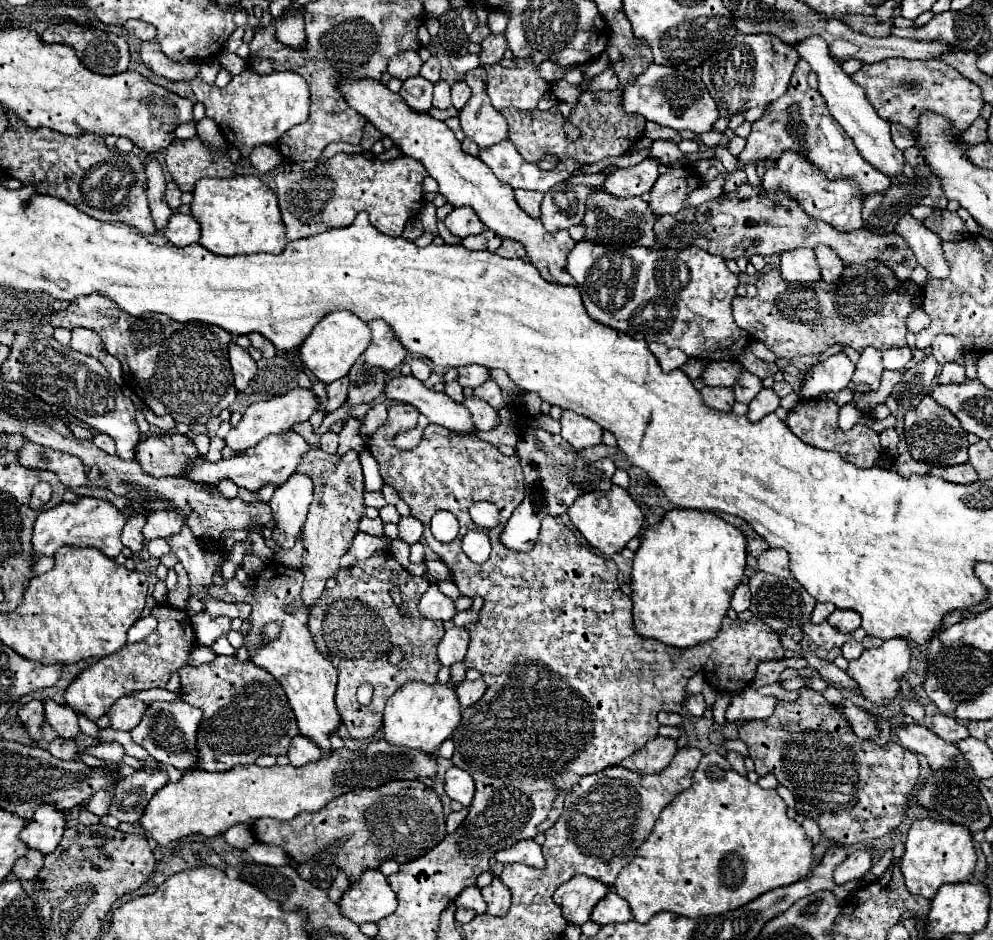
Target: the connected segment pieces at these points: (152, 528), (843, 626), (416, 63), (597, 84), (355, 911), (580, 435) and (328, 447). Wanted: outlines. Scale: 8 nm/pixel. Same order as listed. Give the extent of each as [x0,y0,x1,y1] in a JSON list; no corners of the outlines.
[[144,508,188,540],[828,610,860,634],[388,52,422,80],[590,68,618,90],[338,870,396,924],[560,410,604,450],[320,432,338,454]]

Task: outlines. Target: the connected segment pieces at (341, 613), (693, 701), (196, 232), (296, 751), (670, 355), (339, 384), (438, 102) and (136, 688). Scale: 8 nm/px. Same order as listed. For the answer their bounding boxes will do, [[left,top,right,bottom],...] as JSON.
[[310,552,444,740],[686,696,706,716],[164,212,200,246],[288,736,322,768],[648,342,688,372],[320,376,348,414],[434,80,452,108],[64,606,194,722]]

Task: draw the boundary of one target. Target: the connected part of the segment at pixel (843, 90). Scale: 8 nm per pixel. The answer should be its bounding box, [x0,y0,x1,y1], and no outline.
[794,36,904,178]

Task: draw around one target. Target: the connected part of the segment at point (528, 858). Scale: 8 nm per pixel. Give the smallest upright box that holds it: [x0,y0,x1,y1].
[494,840,544,868]

